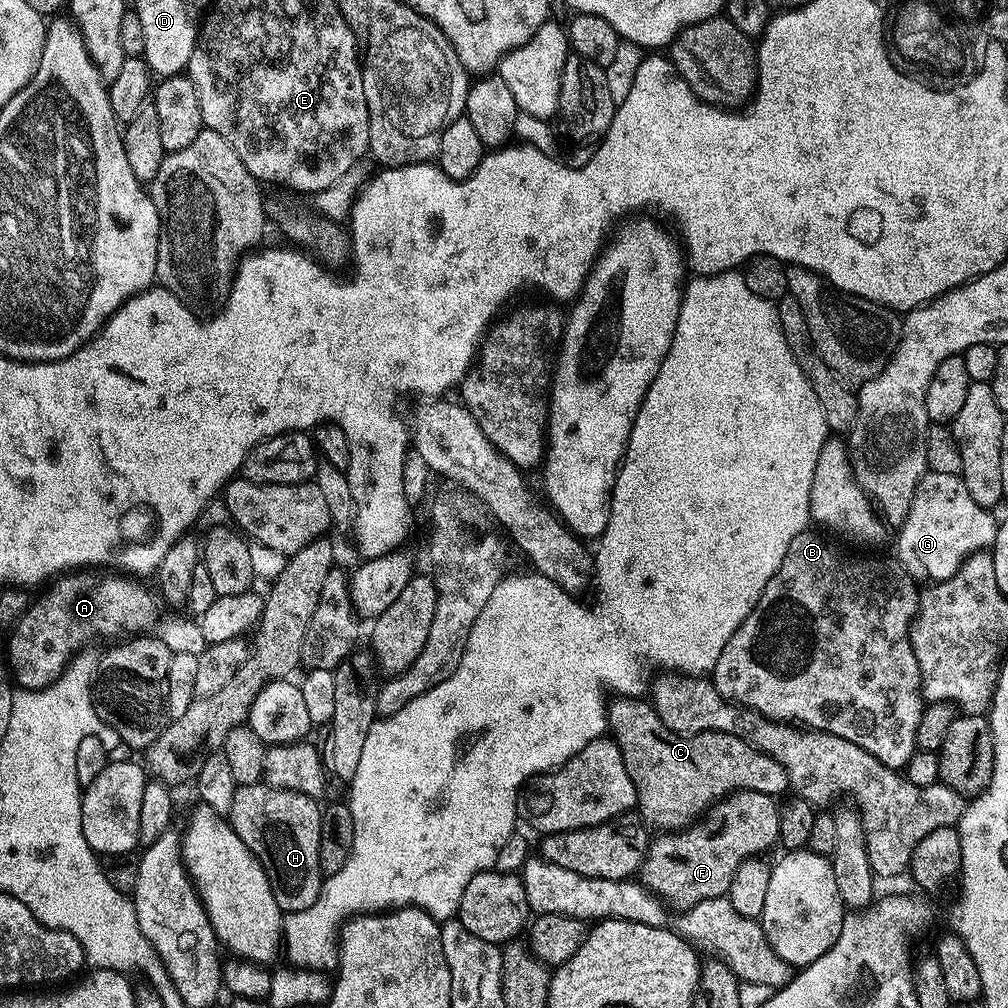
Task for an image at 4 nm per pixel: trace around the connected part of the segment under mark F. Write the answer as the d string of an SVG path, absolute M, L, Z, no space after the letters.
M741 788L739 792L730 792L723 800L716 801L707 812L703 813L687 828L668 830L651 841L644 865L638 873L639 883L649 892L660 898L669 909L687 910L698 906L698 902L706 902L706 898L726 896L730 890L730 882L734 882L734 870L742 866L742 862L764 854L767 848L776 848L778 834L778 814L780 804L777 797L762 794L758 790Z

